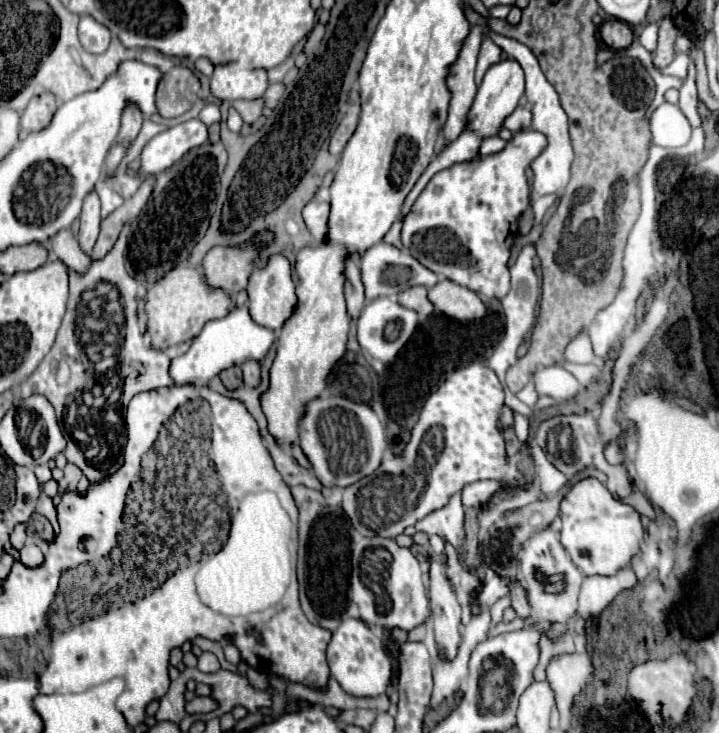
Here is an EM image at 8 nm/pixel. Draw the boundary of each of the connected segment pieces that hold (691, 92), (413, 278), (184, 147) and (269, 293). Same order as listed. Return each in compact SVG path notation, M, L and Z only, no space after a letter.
M686 80L680 88L680 110L686 114L692 126L700 126L698 116L698 96L696 96L696 84L692 80Z
M378 242L372 248L368 248L362 256L360 256L360 274L362 274L362 284L364 284L364 292L366 292L366 302L372 302L378 296L396 296L398 292L404 292L412 286L426 286L432 288L440 278L430 272L428 268L424 268L418 260L414 260L410 254L386 244L386 242Z
M194 118L182 124L176 124L158 136L154 136L140 154L140 168L138 176L158 176L174 162L178 162L188 150L204 144L208 140L206 126Z
M282 254L270 256L264 268L258 268L250 274L246 292L248 292L248 310L252 320L270 330L282 328L282 324L290 318L296 304L296 284L292 280L292 264L288 262L288 258Z

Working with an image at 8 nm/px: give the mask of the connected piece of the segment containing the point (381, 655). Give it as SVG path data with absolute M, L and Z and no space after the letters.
M346 618L338 630L334 630L332 640L327 647L327 661L330 673L338 680L342 690L356 698L380 696L386 692L392 676L392 664L386 652L382 650L382 640L372 634L372 630L356 618Z

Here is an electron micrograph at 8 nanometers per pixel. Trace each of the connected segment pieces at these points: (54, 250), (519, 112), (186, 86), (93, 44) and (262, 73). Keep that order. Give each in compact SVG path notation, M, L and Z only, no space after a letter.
M64 228L60 230L54 238L48 240L48 248L50 254L54 258L64 260L64 264L68 264L70 270L76 272L84 272L88 268L88 254L80 248L76 234L72 234L72 230Z
M518 106L506 120L504 120L504 128L508 128L512 134L516 132L522 132L526 128L530 128L530 122L532 122L532 112L524 106Z
M176 66L162 74L156 92L156 106L162 118L182 116L192 108L200 92L200 82L190 68Z
M80 16L80 26L78 26L78 32L80 32L80 42L82 46L92 52L92 54L100 54L108 48L110 40L112 40L112 34L110 30L92 20L92 16Z
M240 62L218 64L210 78L210 90L218 100L254 100L268 88L266 70L248 70Z

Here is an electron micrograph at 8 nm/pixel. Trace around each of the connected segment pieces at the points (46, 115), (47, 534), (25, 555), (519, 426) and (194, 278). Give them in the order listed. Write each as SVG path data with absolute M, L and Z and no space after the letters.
M40 92L36 96L32 96L32 100L28 102L28 106L22 112L20 118L20 126L22 130L28 130L28 134L40 128L46 128L56 112L56 98L50 92Z
M33 514L30 523L35 527L35 530L42 540L52 540L54 538L54 532L52 532L52 526L50 522L39 514Z
M24 544L24 548L20 550L20 560L24 562L24 564L28 564L28 566L36 566L36 564L40 564L40 560L42 560L44 556L42 556L42 552L40 552L40 548L36 546L36 544Z
M513 411L514 413L514 431L522 443L526 443L529 437L529 422L526 417Z
M182 266L172 268L168 274L158 278L154 288L150 288L146 294L144 318L146 318L146 332L152 338L152 348L166 350L174 344L194 338L208 320L224 318L230 310L230 304L232 300L226 292L208 288L208 284L204 284L198 268L182 268Z

